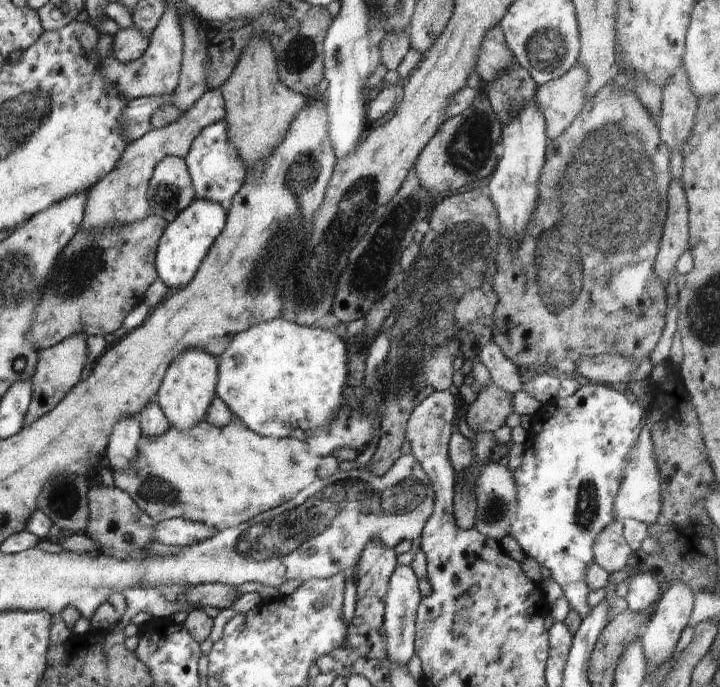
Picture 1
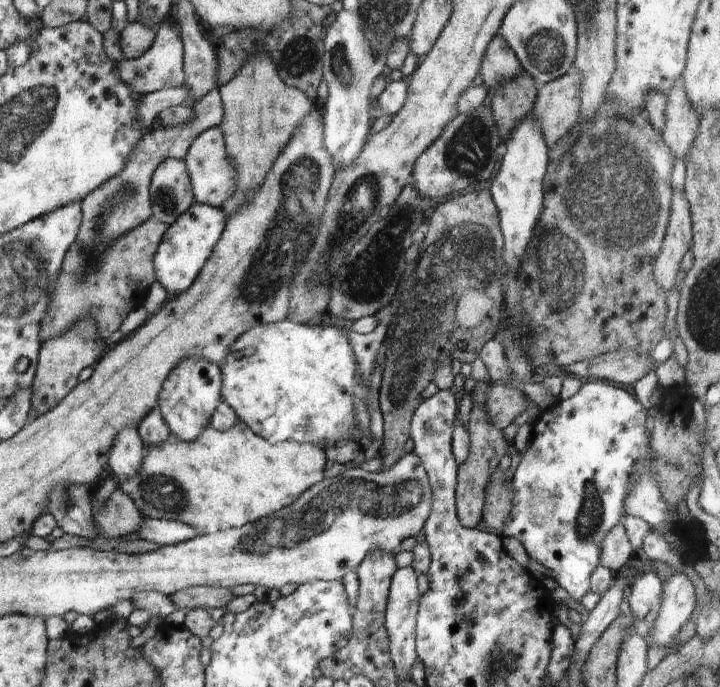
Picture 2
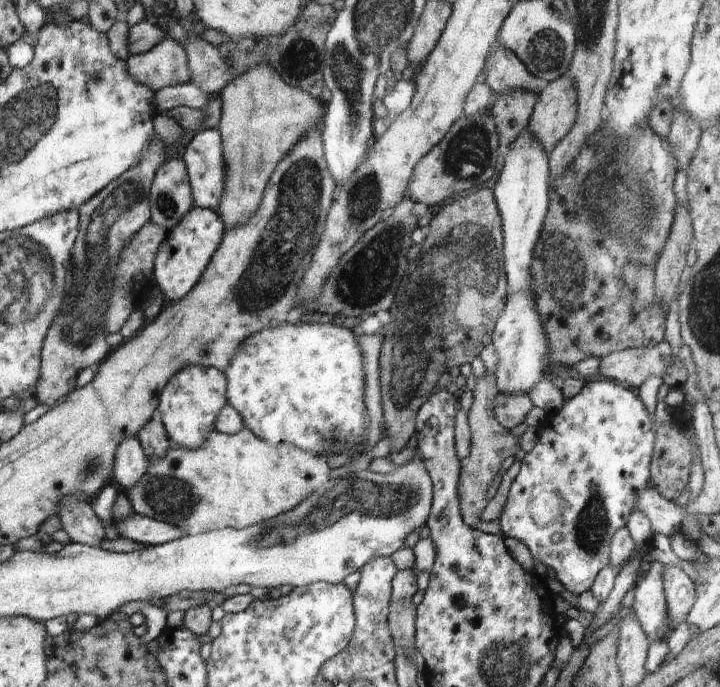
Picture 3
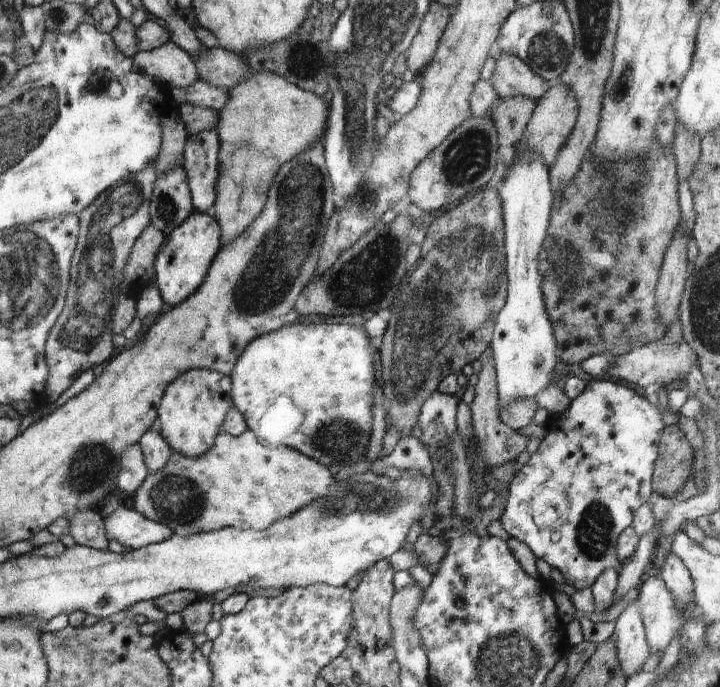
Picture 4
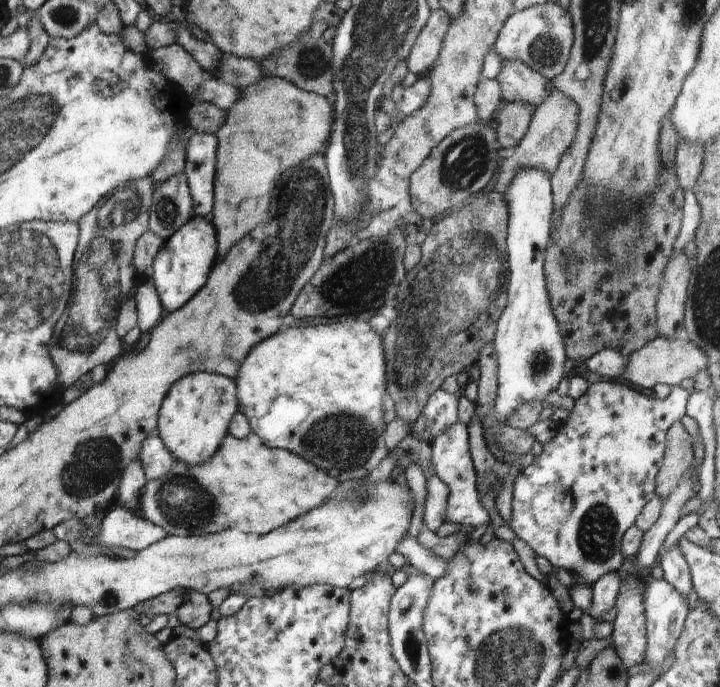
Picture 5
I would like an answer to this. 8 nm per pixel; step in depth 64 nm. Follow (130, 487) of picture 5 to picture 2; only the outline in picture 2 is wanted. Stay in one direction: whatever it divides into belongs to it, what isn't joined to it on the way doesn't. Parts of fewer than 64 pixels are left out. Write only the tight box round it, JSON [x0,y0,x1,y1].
[107,427,145,481]

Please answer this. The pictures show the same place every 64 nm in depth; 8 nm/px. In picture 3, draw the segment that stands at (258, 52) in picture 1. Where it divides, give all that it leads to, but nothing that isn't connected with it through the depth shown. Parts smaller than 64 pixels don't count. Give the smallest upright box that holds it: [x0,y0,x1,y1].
[216,63,324,231]

